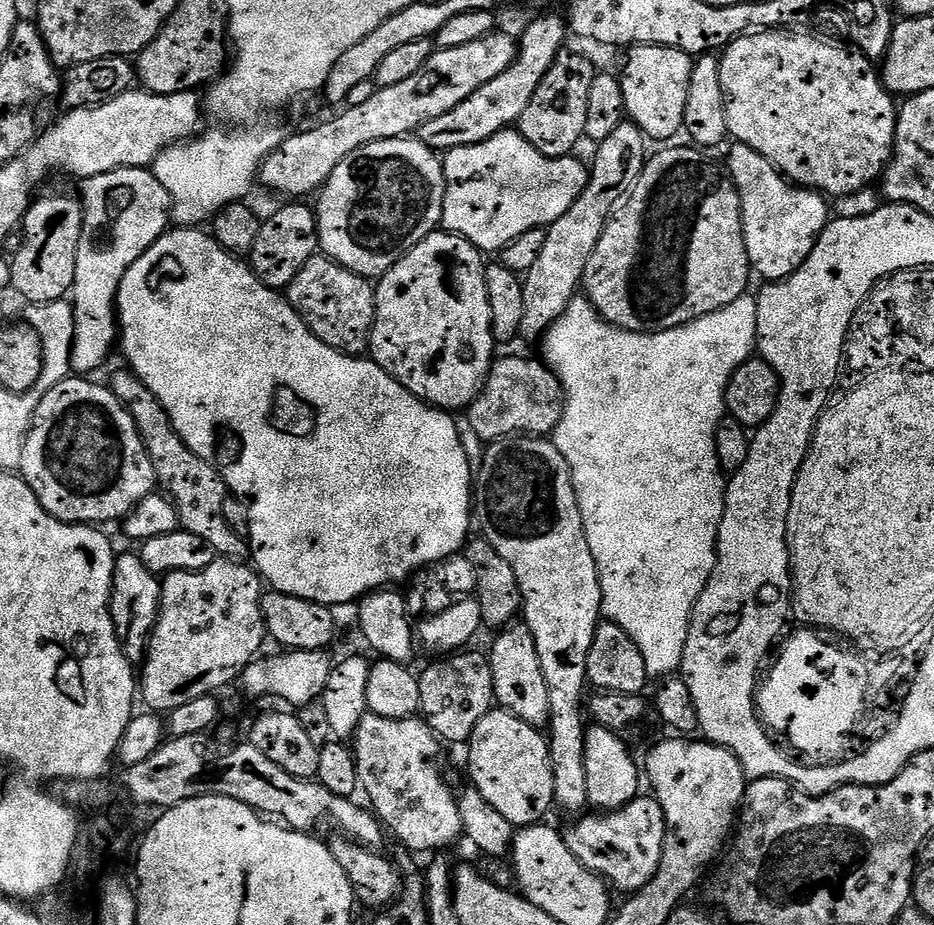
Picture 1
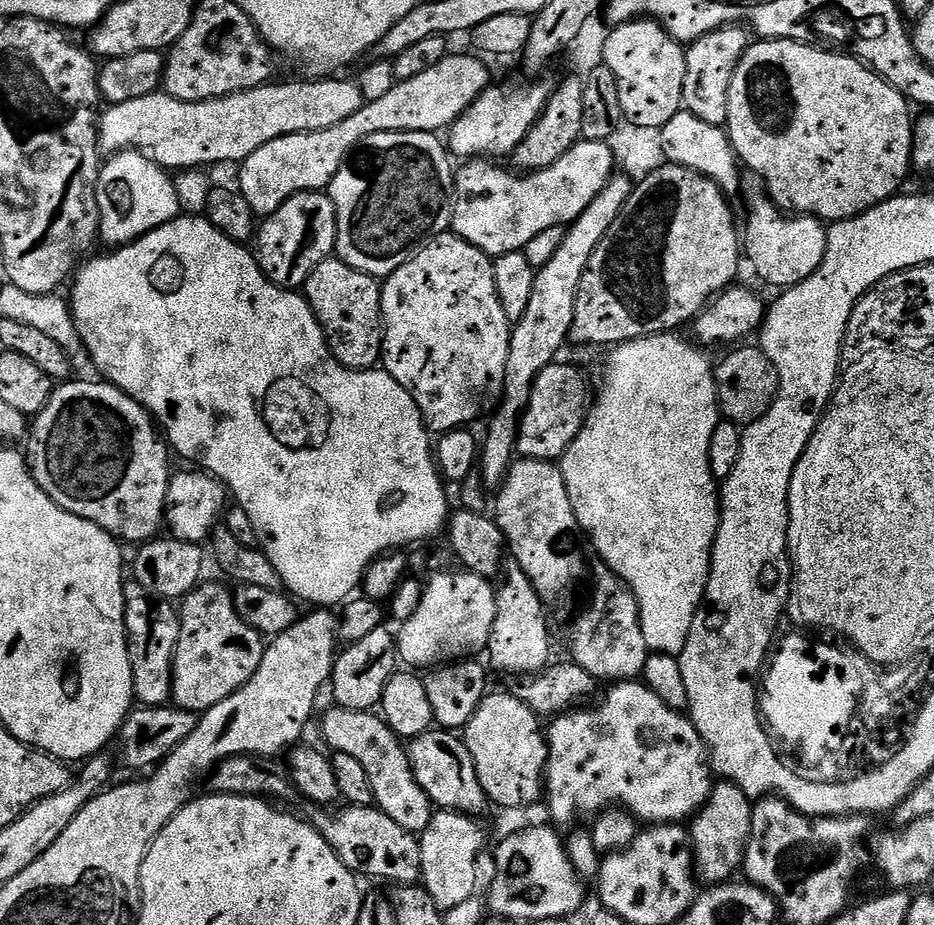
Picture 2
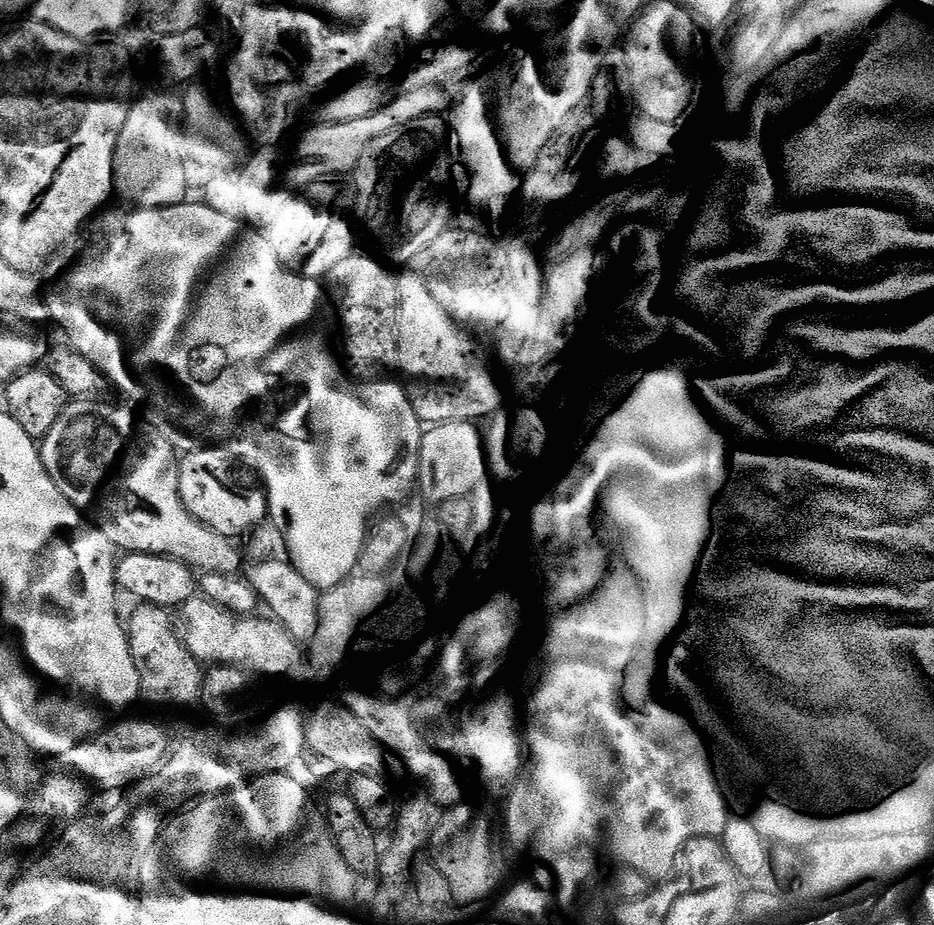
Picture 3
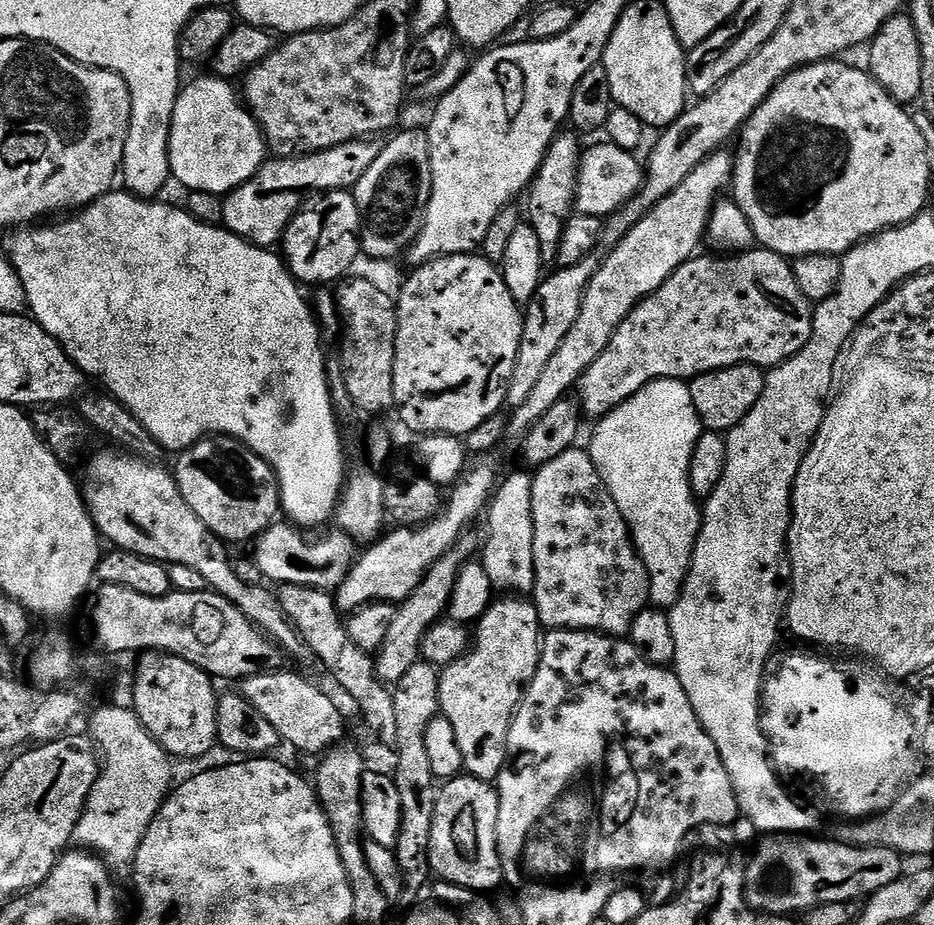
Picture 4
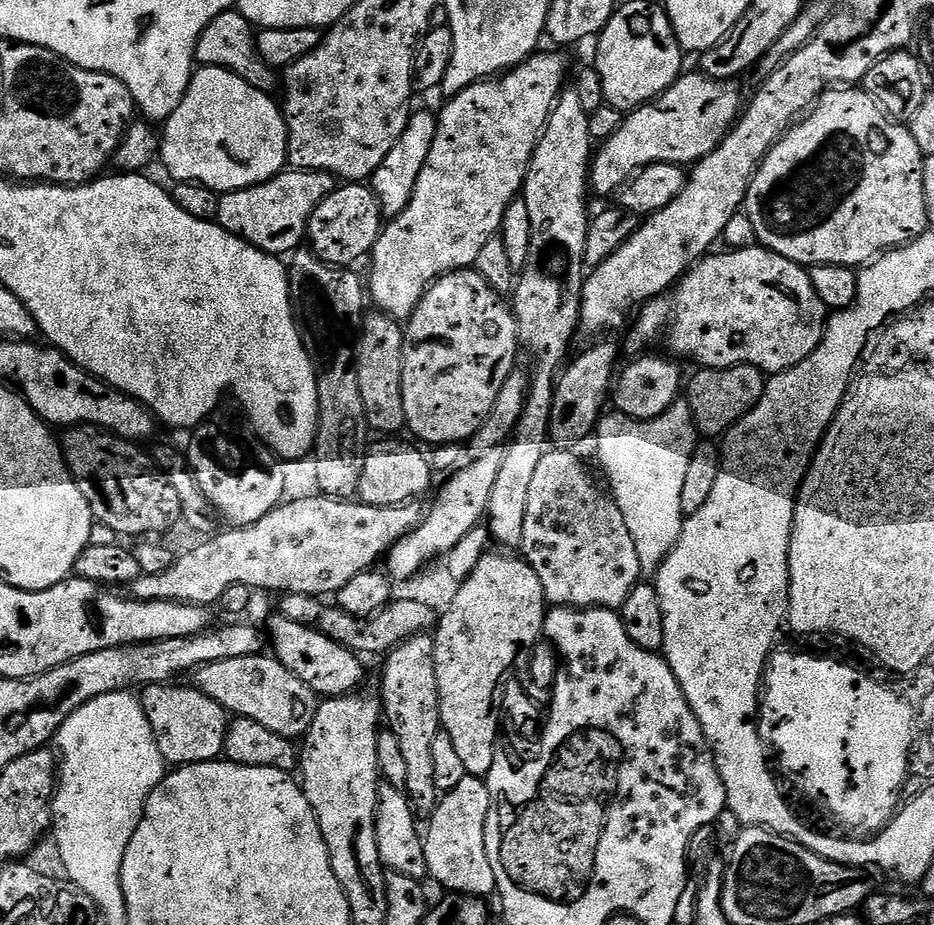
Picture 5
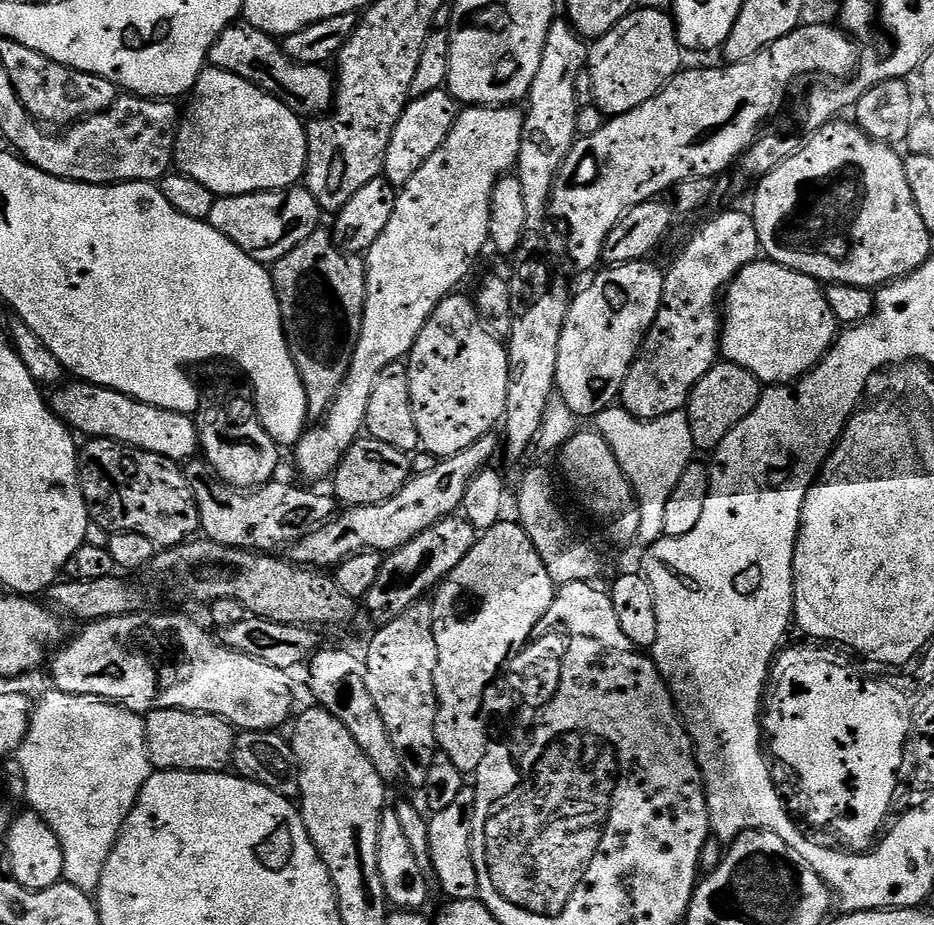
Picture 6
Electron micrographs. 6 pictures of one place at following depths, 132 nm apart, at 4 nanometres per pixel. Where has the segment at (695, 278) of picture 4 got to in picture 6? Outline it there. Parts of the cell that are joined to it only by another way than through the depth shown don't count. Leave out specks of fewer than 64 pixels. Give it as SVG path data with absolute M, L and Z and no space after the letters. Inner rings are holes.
M767 258L747 264L730 285L732 297L726 300L726 315L722 320L722 356L725 361L750 370L764 386L790 384L812 371L828 349L836 343L838 321L825 296L821 281L813 276L790 270Z

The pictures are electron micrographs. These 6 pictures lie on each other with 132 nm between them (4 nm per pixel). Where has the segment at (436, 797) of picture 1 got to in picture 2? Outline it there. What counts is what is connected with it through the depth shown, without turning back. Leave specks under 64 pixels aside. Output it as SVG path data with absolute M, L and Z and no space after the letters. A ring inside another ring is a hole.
M332 706L322 716L325 740L332 752L351 754L356 761L362 762L366 774L370 777L370 786L374 786L375 807L381 808L402 830L407 832L425 832L434 815L432 799L418 786L414 778L412 763L408 757L405 741L390 730L390 726L375 711L359 712Z

